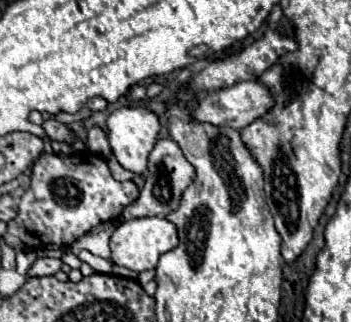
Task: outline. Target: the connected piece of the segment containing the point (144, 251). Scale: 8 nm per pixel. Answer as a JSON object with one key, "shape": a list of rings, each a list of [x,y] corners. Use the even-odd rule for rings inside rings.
{"shape":[[[135,218],[123,222],[111,236],[111,252],[113,252],[113,264],[125,266],[135,272],[153,270],[159,262],[159,256],[173,250],[179,242],[177,226],[169,222],[167,218]]]}

